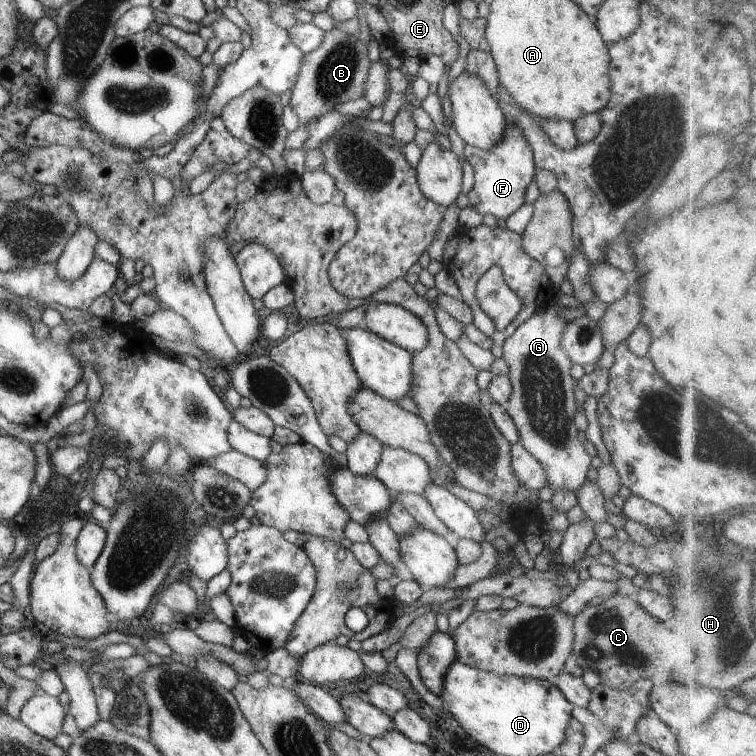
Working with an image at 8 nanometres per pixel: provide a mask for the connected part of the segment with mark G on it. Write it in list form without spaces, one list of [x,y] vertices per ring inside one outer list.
[[[556,298],[542,311],[522,323],[503,345],[503,358],[508,365],[507,377],[513,386],[505,404],[519,432],[519,442],[544,467],[547,487],[556,491],[577,490],[586,482],[592,457],[578,440],[574,413],[581,407],[574,399],[576,380],[570,373],[573,362],[561,347],[561,336],[568,322],[558,316]]]

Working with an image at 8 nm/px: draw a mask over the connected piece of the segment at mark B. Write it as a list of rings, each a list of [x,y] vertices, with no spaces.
[[[336,24],[323,34],[321,47],[304,53],[301,71],[293,86],[290,106],[300,119],[299,128],[288,133],[285,140],[285,151],[305,146],[308,138],[307,124],[316,117],[322,117],[336,104],[344,104],[363,96],[365,82],[371,61],[368,59],[367,44],[358,39],[358,34],[348,35]]]

